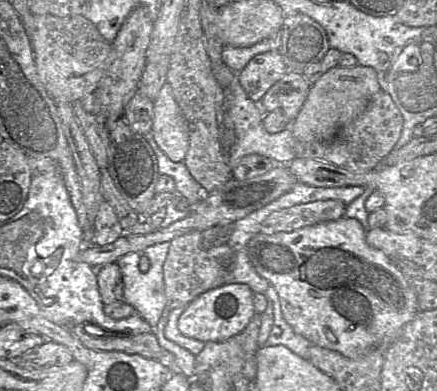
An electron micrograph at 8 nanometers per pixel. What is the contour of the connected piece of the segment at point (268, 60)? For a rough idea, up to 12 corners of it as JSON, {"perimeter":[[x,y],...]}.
{"perimeter":[[280,51],[254,56],[237,73],[259,103],[288,72]]}

